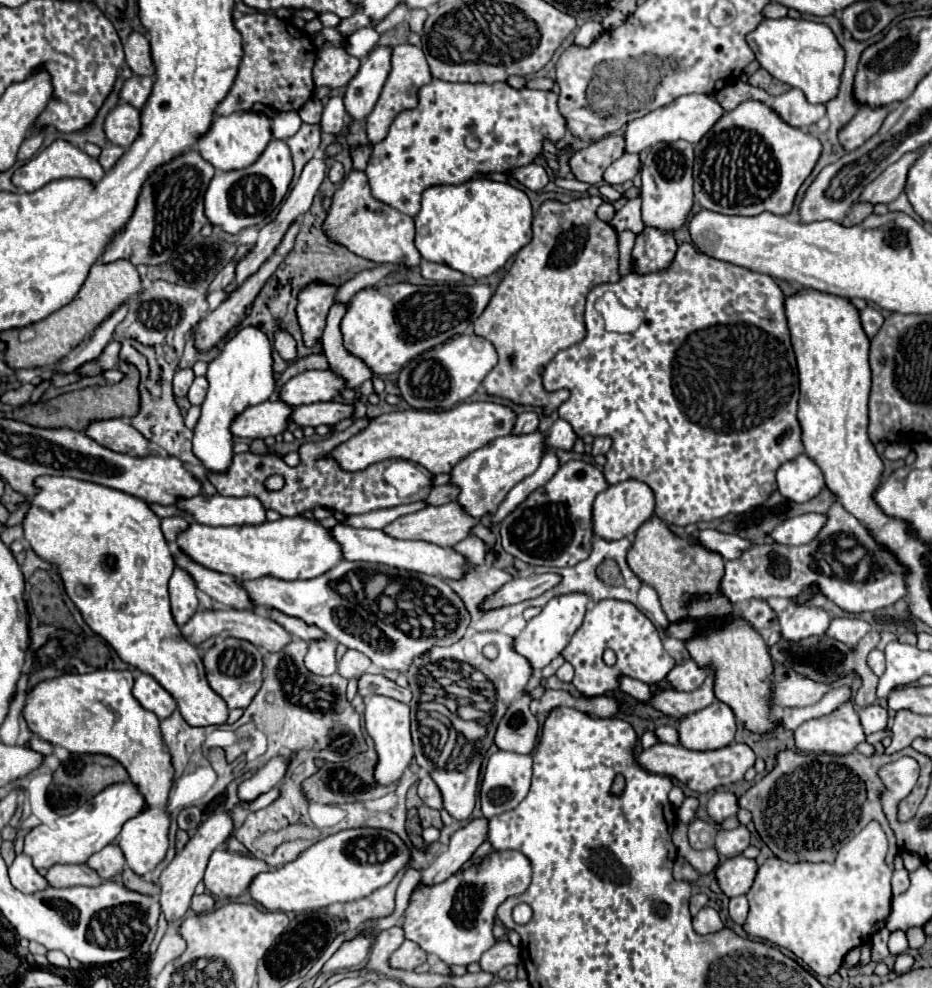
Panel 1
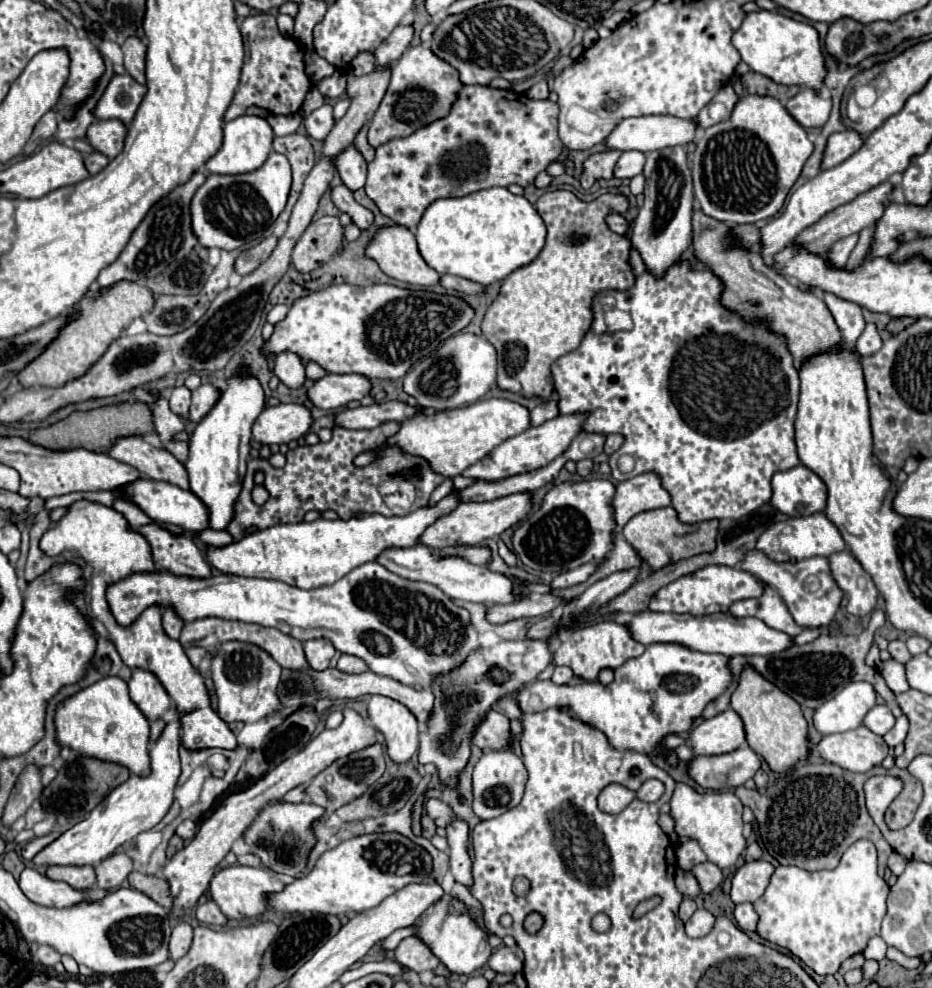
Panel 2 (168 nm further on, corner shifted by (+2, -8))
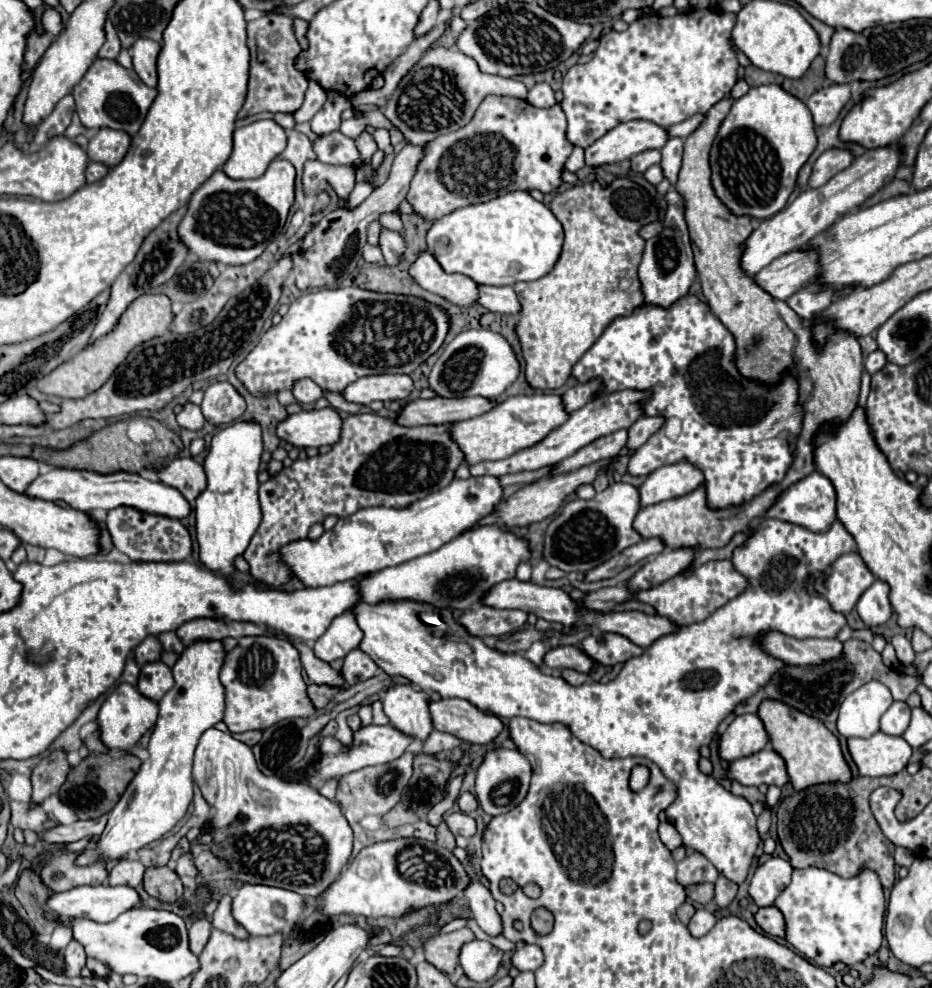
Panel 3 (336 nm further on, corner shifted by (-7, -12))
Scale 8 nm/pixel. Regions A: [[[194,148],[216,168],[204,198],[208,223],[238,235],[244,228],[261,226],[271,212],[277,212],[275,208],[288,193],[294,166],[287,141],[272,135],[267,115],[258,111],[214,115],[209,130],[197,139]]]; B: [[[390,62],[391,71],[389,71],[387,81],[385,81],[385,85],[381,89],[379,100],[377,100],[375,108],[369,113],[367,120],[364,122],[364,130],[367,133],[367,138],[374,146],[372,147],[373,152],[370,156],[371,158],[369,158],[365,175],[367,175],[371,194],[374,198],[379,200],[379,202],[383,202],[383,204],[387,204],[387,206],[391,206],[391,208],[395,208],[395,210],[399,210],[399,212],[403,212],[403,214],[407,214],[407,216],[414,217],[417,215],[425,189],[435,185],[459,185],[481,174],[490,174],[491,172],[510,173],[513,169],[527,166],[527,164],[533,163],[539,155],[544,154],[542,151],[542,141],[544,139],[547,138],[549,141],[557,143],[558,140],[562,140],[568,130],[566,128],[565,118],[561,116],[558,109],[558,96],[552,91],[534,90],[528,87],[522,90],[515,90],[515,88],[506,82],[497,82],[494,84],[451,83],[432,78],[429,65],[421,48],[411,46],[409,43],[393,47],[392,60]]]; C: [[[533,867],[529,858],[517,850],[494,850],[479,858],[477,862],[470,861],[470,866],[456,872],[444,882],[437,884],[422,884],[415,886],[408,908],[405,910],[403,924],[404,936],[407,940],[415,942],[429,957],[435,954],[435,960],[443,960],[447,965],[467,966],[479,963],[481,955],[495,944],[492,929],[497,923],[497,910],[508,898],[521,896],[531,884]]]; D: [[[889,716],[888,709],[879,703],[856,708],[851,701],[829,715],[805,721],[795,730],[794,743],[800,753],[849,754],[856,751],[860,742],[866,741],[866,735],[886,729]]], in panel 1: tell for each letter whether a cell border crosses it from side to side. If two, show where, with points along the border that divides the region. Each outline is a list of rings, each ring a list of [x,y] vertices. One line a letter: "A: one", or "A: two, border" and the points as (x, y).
A: two, border (273, 136), (258, 158), (249, 165), (239, 169), (216, 171)
B: two, border (432, 78), (416, 93), (416, 105), (401, 111), (390, 123), (386, 136), (373, 145)
C: one
D: two, border (857, 708), (855, 711), (856, 716), (862, 730), (866, 734)

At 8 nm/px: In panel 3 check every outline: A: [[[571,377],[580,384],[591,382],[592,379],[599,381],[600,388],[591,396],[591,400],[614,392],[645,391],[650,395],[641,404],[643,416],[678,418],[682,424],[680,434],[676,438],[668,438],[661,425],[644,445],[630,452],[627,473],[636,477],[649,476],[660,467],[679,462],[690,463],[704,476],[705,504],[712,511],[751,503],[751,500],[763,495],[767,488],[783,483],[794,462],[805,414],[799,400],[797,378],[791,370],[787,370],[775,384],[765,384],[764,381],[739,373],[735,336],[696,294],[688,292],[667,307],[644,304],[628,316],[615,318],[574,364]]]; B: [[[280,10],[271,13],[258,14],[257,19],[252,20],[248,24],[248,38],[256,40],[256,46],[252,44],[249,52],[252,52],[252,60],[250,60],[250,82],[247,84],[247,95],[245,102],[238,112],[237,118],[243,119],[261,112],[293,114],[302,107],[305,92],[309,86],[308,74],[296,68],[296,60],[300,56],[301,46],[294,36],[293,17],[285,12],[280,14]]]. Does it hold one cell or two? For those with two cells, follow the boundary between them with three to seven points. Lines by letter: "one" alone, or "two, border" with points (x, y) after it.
A: one
B: one

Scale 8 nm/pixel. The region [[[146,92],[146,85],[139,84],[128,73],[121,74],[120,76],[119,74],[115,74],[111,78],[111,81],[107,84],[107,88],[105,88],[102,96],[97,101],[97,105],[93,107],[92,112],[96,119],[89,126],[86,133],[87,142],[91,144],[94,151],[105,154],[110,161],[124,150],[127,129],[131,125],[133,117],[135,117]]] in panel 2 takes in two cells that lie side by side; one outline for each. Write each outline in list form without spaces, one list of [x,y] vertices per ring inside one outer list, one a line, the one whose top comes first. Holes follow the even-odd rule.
[[[115,74],[93,107],[93,114],[99,120],[120,120],[129,127],[147,92],[130,74]]]
[[[95,119],[87,130],[86,139],[94,151],[105,154],[110,161],[124,150],[127,129],[120,120]]]

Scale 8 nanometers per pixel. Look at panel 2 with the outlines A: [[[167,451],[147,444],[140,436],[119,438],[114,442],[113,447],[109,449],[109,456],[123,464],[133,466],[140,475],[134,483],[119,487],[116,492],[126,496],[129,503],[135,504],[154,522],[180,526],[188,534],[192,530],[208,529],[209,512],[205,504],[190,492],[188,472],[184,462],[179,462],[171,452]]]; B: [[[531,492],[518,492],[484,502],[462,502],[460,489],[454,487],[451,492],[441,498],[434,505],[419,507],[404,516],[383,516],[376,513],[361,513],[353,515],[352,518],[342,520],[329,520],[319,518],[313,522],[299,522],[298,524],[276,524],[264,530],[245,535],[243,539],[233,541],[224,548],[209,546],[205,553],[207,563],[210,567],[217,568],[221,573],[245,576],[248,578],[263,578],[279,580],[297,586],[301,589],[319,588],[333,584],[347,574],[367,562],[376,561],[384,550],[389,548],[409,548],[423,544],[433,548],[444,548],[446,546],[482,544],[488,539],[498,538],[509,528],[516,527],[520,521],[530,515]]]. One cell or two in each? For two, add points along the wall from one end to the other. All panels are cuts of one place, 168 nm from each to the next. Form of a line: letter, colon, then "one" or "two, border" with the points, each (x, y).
A: two, border (140, 477), (146, 476), (152, 479), (168, 481), (189, 490)
B: two, border (462, 502), (446, 515), (439, 517), (420, 536), (420, 542)

